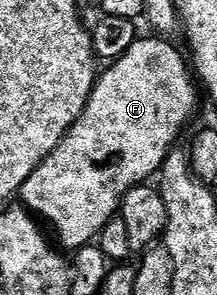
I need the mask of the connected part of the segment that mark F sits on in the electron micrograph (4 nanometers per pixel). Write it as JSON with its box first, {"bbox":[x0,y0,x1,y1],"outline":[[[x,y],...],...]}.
{"bbox":[20,37,199,248],"outline":[[[139,37],[128,53],[107,67],[110,68],[99,74],[94,92],[78,122],[72,125],[57,149],[39,165],[36,173],[24,181],[20,192],[26,210],[48,227],[50,223],[51,232],[58,231],[57,242],[63,248],[89,247],[99,238],[110,220],[119,214],[122,199],[131,189],[143,186],[149,175],[157,176],[161,172],[167,155],[175,150],[178,134],[185,129],[186,122],[198,107],[199,84],[190,80],[191,68],[188,63],[186,68],[176,48],[158,39]]]}

